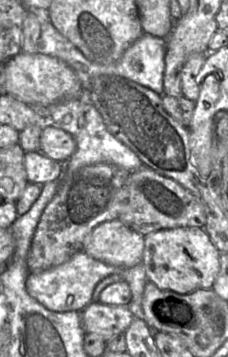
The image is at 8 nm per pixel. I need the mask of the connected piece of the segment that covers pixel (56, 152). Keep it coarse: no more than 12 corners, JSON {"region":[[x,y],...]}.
{"region":[[43,125],[40,152],[58,162],[76,150],[74,138]]}

